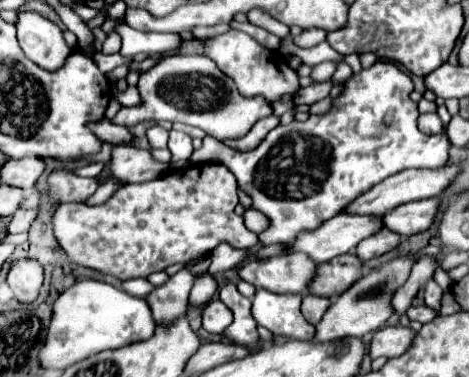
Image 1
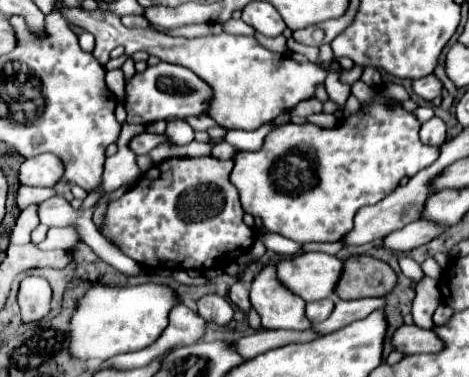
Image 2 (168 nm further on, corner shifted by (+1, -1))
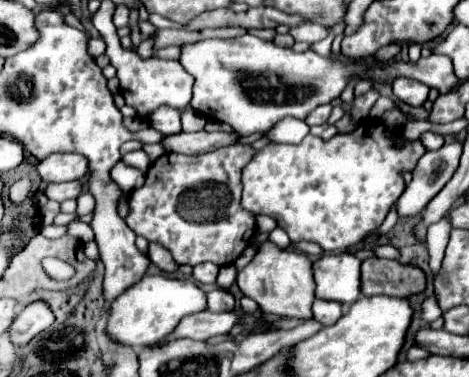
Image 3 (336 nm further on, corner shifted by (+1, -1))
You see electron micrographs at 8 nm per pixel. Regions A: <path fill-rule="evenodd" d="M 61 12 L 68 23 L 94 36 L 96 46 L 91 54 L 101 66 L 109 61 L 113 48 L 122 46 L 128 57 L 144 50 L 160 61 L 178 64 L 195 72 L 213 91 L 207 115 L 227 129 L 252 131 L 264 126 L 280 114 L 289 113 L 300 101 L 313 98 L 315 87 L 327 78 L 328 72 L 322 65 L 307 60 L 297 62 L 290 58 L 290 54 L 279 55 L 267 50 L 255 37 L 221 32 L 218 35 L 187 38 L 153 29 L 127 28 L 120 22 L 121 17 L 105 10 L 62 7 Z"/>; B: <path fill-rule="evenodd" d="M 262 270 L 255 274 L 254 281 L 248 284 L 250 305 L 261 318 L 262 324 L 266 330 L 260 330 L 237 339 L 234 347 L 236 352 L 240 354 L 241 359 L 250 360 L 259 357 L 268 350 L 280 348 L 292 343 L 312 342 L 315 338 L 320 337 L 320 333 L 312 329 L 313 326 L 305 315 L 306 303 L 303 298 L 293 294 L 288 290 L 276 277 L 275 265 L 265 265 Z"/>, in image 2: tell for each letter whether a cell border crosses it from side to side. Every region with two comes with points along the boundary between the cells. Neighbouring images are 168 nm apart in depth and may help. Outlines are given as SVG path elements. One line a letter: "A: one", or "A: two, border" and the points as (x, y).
A: one
B: two, border (310, 328), (302, 330), (293, 328), (266, 329)

